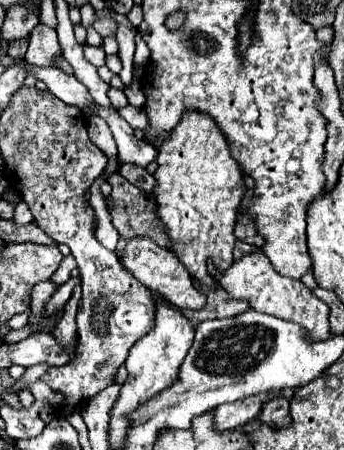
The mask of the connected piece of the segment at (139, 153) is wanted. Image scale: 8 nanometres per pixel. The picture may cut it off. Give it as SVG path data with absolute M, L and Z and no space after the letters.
M93 103L93 111L109 123L109 129L111 129L117 149L119 149L121 163L147 165L157 157L157 149L149 141L139 141L134 135L134 130L129 127L129 123L121 119L117 109L113 109L113 107L105 109L99 103Z

